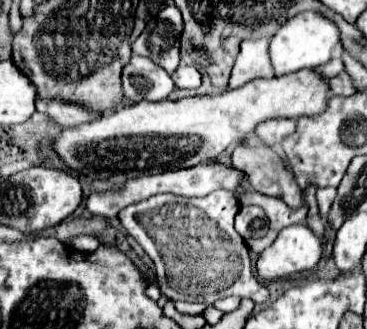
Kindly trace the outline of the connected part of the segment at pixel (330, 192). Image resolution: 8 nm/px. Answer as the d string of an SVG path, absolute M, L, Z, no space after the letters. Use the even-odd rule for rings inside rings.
M323 188L323 190L317 190L317 202L319 202L319 212L321 212L321 218L325 220L329 210L331 210L331 202L335 200L337 196L337 190L335 188Z

